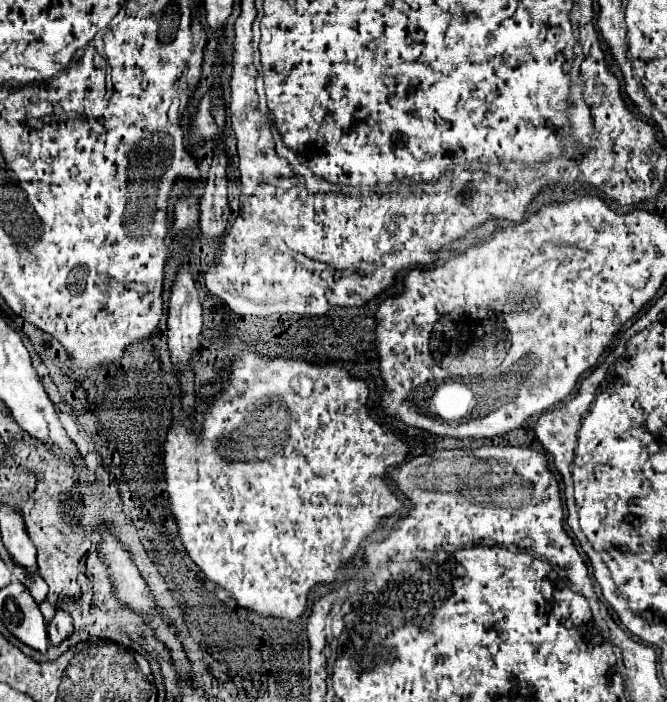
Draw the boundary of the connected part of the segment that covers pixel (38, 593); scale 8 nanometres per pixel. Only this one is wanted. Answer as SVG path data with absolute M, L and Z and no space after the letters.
M18 566L18 570L18 576L15 576L15 578L26 585L35 601L38 601L38 603L44 603L48 593L48 585L42 581L39 570L34 573L32 579L23 567Z

